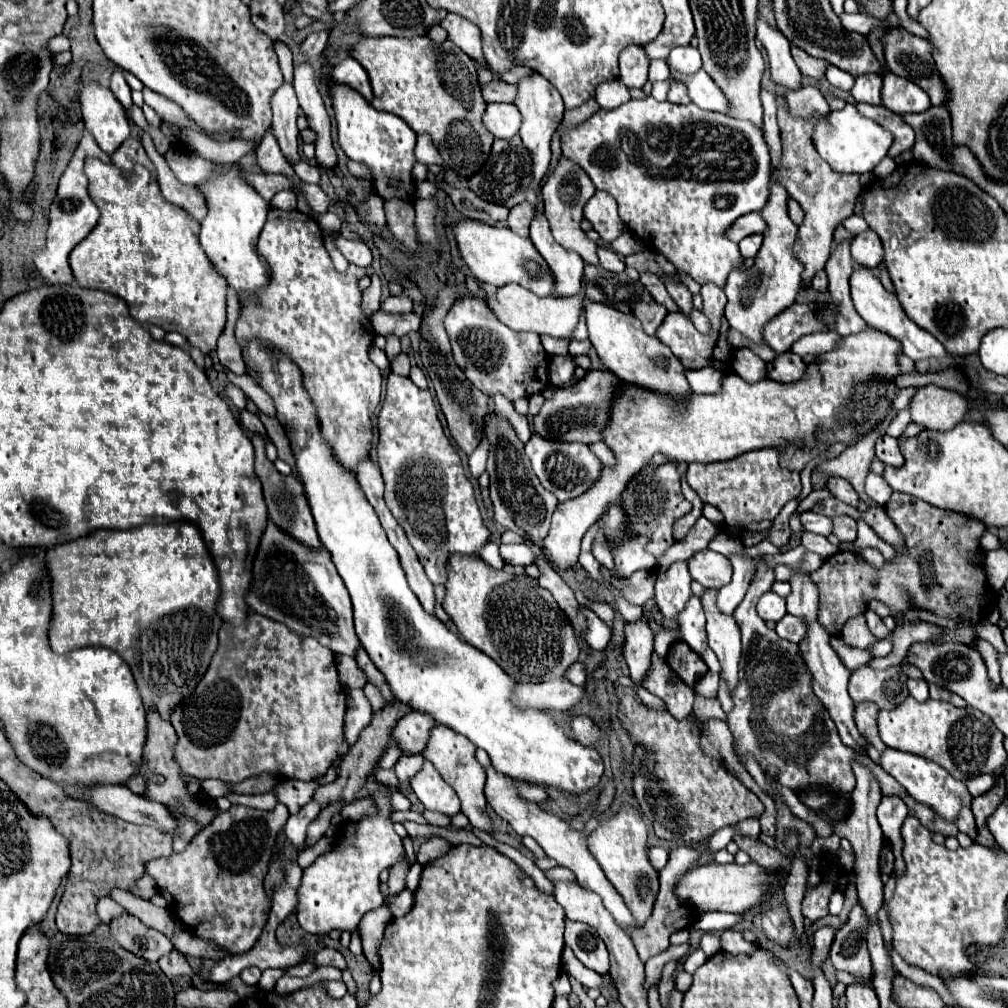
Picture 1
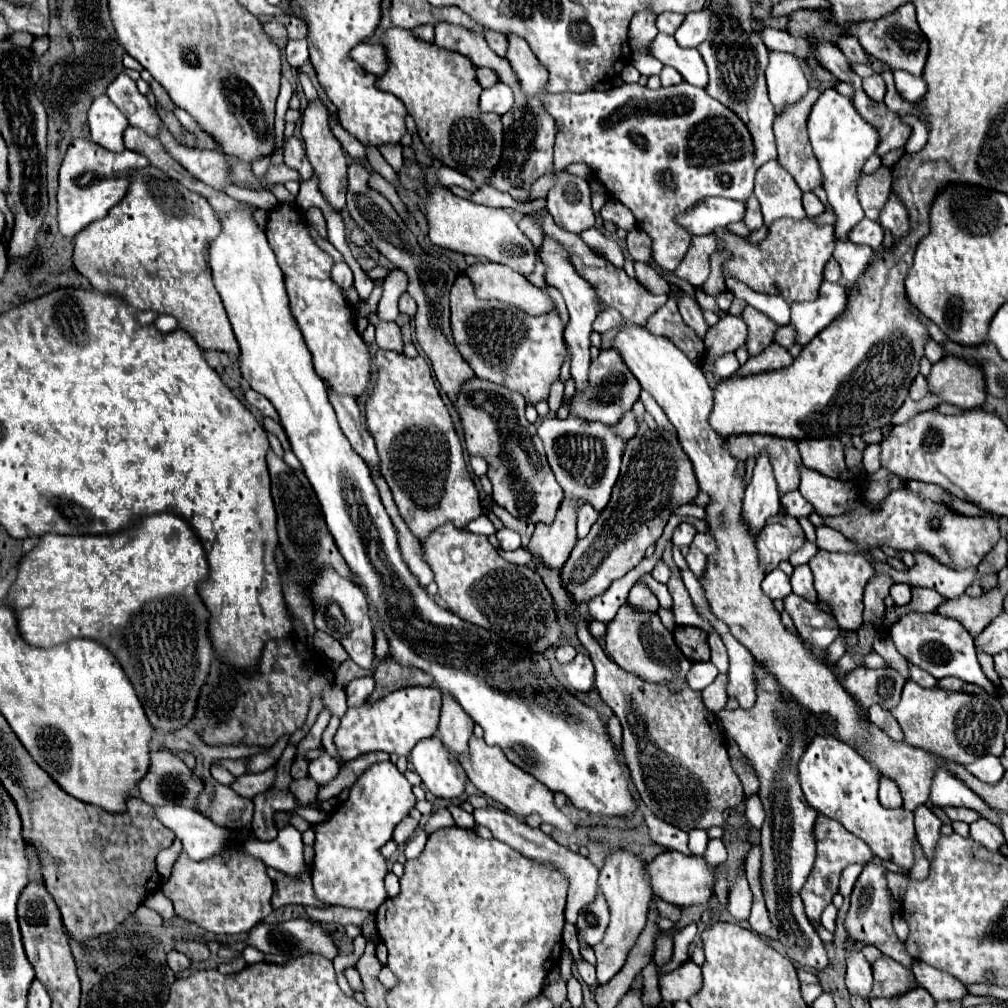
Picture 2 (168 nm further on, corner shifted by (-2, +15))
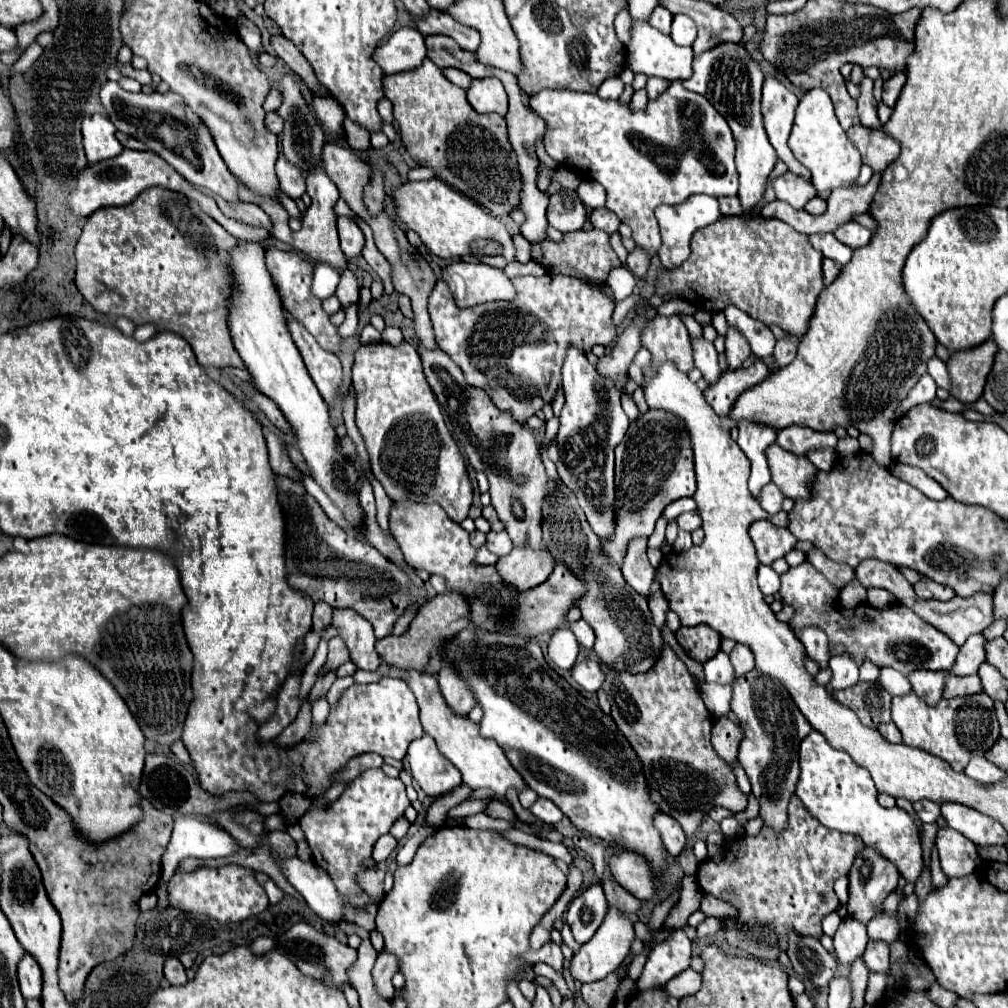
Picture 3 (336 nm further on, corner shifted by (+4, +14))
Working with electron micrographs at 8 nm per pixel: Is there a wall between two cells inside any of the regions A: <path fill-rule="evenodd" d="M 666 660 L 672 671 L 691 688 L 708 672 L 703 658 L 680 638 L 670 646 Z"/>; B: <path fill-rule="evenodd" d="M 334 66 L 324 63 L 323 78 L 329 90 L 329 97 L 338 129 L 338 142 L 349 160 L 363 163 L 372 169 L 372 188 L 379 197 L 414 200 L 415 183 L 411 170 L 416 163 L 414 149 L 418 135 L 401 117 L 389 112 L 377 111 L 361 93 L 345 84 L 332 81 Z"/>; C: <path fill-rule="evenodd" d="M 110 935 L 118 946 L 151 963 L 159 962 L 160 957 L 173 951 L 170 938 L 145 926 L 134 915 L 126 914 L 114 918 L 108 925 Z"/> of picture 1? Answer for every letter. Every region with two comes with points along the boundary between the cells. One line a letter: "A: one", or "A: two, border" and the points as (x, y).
A: one
B: one
C: one

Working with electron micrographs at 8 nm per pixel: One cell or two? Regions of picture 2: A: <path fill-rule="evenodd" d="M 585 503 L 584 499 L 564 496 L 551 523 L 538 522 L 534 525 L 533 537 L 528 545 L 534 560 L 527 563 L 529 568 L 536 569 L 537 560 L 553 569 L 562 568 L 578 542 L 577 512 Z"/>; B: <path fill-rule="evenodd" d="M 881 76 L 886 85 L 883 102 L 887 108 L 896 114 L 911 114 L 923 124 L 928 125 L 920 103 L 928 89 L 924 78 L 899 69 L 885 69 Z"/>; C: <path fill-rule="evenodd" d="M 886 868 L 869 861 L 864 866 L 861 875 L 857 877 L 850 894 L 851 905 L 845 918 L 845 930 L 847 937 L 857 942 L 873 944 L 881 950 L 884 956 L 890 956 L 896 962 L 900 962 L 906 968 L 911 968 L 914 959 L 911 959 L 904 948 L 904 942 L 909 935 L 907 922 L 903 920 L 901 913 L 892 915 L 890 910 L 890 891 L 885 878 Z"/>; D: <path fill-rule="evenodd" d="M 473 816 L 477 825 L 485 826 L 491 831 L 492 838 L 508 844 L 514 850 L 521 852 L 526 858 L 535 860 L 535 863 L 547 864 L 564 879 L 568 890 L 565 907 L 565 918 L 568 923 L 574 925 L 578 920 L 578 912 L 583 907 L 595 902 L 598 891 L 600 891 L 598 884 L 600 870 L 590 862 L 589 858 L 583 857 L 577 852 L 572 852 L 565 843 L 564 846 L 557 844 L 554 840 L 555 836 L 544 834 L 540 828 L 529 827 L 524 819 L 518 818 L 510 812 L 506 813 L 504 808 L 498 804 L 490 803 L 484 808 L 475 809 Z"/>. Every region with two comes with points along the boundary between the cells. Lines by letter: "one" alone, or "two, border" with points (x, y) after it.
A: one
B: two, border (892, 70), (896, 91), (907, 100), (919, 101)
C: two, border (892, 915), (890, 921), (892, 930), (903, 942)
D: one

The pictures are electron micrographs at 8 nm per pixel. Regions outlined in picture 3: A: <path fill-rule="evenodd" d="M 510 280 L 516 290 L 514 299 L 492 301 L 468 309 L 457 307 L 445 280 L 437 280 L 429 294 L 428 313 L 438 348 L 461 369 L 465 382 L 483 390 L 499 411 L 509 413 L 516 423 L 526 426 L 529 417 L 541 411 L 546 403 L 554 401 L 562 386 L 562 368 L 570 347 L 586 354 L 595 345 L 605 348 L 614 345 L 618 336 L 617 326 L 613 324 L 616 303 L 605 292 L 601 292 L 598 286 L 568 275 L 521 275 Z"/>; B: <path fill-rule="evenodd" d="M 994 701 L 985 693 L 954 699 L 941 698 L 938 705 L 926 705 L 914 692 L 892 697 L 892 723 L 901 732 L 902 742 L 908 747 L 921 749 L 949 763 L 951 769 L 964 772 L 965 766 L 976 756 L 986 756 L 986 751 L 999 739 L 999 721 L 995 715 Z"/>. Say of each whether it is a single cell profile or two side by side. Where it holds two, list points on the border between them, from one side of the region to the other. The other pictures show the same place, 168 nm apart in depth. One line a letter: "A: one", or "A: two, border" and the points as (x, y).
A: one
B: one

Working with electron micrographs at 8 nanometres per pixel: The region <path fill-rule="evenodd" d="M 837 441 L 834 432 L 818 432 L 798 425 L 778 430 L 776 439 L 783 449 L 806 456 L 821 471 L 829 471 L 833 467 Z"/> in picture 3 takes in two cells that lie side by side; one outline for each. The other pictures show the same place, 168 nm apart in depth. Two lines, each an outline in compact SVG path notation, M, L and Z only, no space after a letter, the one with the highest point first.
M798 425L778 430L776 439L776 443L783 449L802 456L806 456L811 449L835 448L837 441L834 432L818 432Z
M820 448L820 449L811 449L806 454L807 459L815 465L817 470L829 471L835 462L835 449L834 448Z

